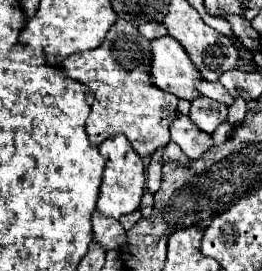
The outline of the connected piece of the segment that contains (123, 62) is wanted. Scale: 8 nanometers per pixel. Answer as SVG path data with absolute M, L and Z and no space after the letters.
M118 19L100 47L70 55L62 63L62 69L72 79L88 85L96 97L86 119L86 133L92 145L100 145L116 133L124 133L142 157L150 157L158 147L168 145L170 121L178 115L178 99L150 85L150 41L140 35L136 25Z

